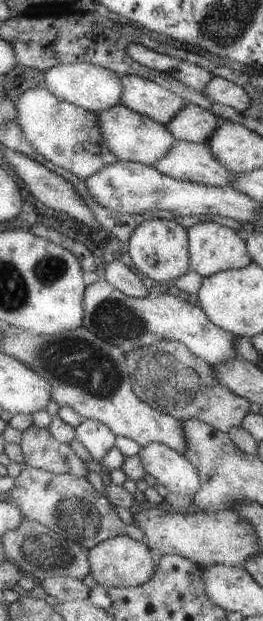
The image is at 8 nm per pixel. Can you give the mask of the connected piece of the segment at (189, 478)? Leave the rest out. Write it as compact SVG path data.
M161 442L149 443L138 453L147 473L169 491L180 495L193 495L201 486L201 480L194 464L182 452Z

